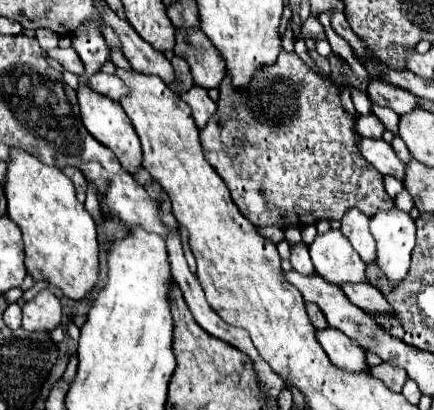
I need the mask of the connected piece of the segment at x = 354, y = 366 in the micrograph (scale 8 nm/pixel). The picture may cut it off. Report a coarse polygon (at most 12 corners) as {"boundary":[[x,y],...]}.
{"boundary":[[338,329],[316,331],[334,365],[366,373],[364,349]]}

